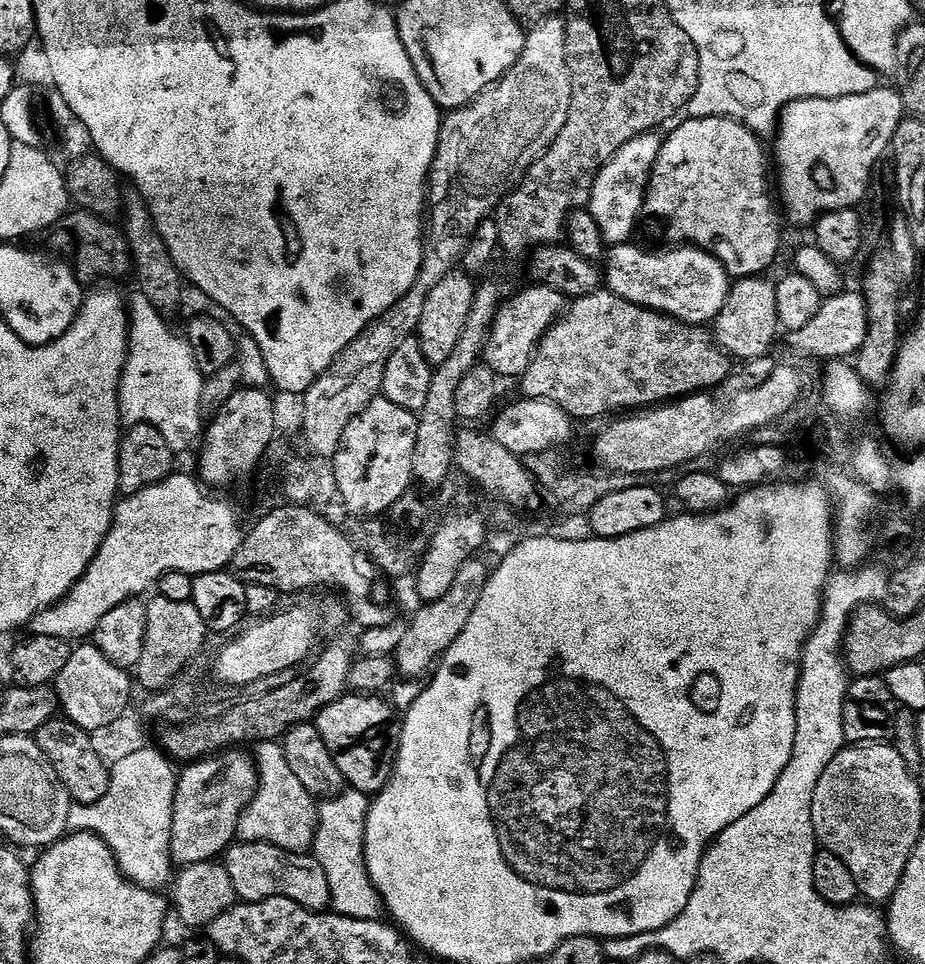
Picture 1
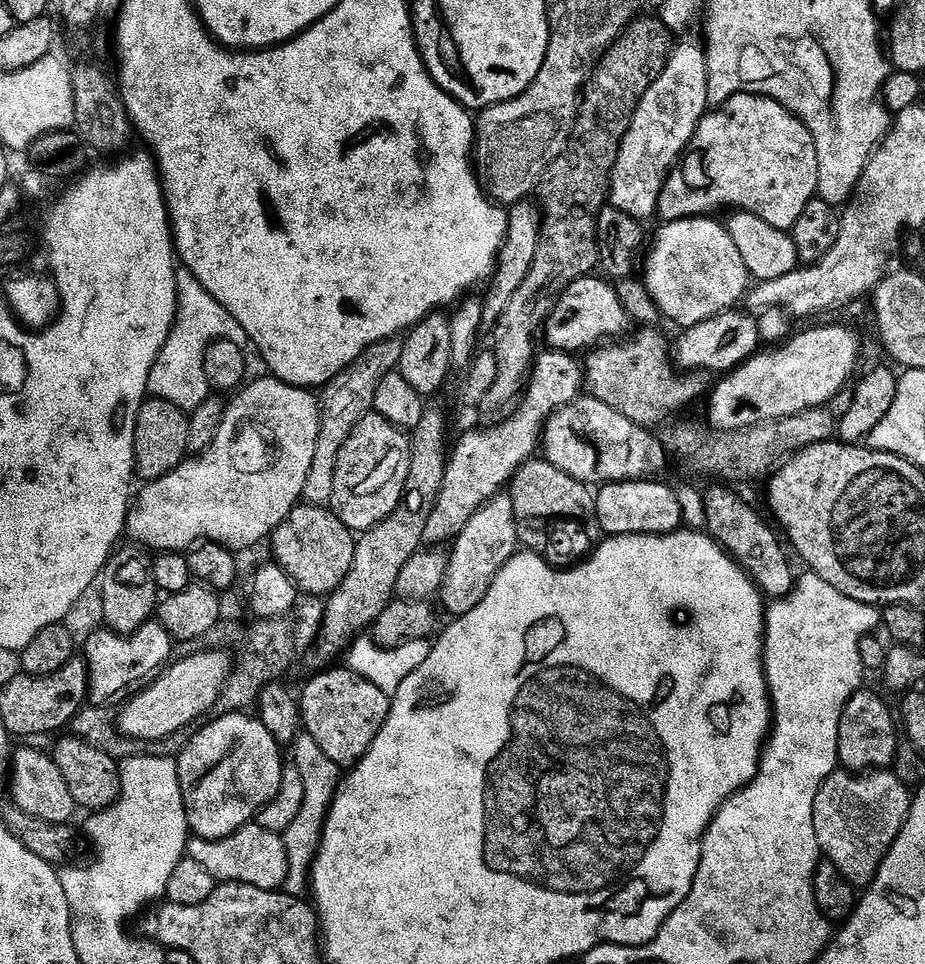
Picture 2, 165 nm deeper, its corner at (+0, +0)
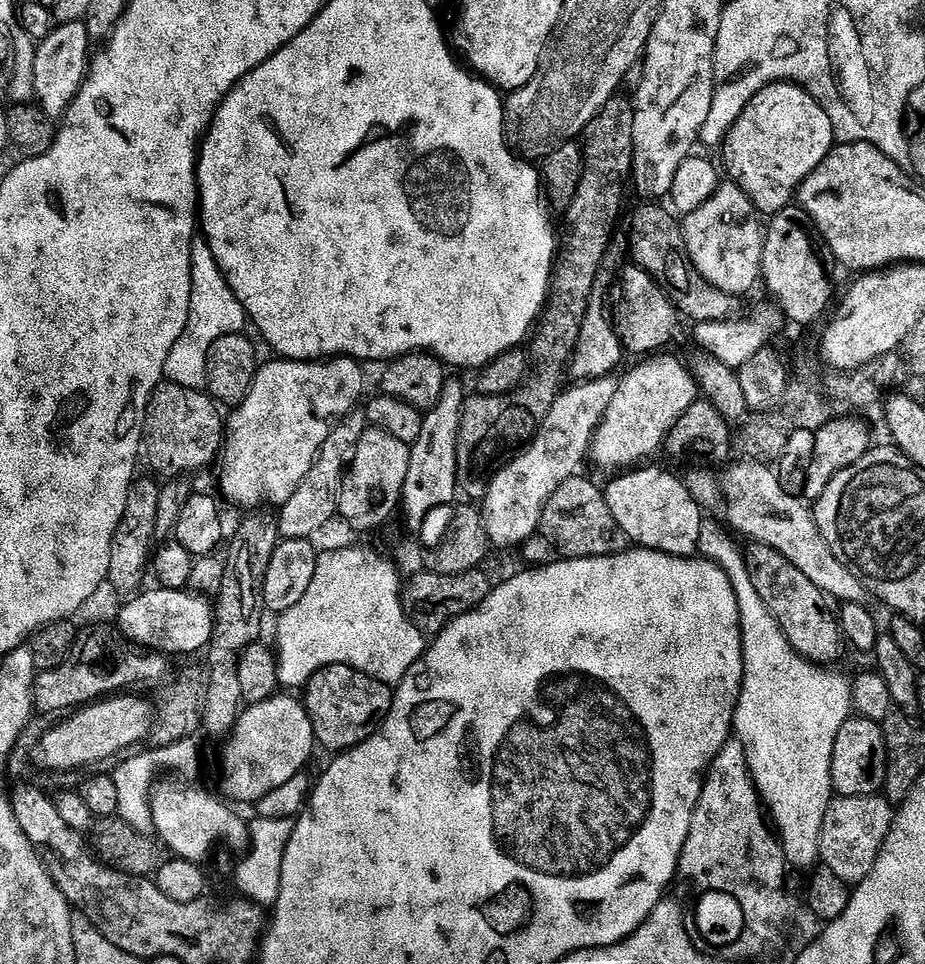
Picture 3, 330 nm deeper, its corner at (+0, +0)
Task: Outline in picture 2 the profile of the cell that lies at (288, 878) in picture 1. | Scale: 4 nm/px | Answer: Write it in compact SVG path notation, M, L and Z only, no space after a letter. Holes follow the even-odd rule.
M258 823L246 824L224 839L206 840L191 837L187 857L201 863L212 877L221 883L237 883L258 886L259 889L279 891L288 878L289 858L283 837L266 830ZM218 851L218 861L212 861L212 852Z

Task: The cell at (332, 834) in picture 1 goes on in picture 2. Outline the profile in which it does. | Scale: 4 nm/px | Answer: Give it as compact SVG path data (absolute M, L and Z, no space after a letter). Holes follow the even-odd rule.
M307 734L296 737L295 743L290 746L290 752L296 759L293 761L298 774L302 774L302 786L306 790L306 794L302 798L302 810L298 810L298 818L294 818L294 822L290 822L290 826L282 834L287 858L289 858L288 878L283 889L289 896L301 897L303 895L302 871L305 873L311 867L312 861L319 851L321 834L324 831L328 811L333 800L336 799L336 793L340 791L342 769L334 762L334 758L329 758L322 751L322 746L318 746L318 742L314 742L314 738Z

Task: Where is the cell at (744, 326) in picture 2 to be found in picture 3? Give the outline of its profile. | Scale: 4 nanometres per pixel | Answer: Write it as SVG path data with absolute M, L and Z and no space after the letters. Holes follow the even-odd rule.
M668 354L649 355L636 362L624 377L619 377L614 398L610 398L610 406L596 428L596 435L592 438L591 457L594 460L596 458L602 467L622 470L645 461L642 459L654 455L658 450L661 451L668 431L678 422L678 418L682 418L682 414L686 414L686 410L690 410L690 406L700 396L700 387L696 384L691 367L685 361L683 364L676 356L664 355Z

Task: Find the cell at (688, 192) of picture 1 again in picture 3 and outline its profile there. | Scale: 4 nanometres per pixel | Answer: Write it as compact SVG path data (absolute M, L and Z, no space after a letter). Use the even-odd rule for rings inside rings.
M791 82L766 86L742 110L738 122L725 136L723 171L737 184L752 203L764 204L768 214L781 212L797 199L808 176L832 153L838 137L826 110L805 88Z

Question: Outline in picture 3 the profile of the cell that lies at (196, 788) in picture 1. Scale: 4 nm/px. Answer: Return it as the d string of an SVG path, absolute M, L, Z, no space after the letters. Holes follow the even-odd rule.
M277 694L261 704L245 707L236 724L232 727L230 735L223 741L224 757L220 760L220 790L219 795L225 801L236 804L255 805L256 801L266 798L270 790L278 790L278 786L290 782L298 773L305 771L309 766L308 759L312 751L317 751L314 726L308 717L308 710L299 699L294 700L293 695Z

